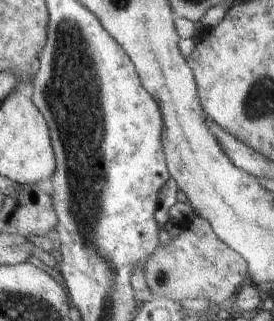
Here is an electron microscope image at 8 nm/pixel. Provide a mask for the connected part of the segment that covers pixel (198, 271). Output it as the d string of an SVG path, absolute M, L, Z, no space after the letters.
M198 216L193 221L182 223L181 235L177 238L172 238L172 241L165 246L158 246L156 252L149 258L144 269L144 276L147 287L150 291L150 299L165 298L180 302L182 299L191 298L197 300L215 301L219 304L225 299L234 299L239 289L247 283L251 283L250 275L248 274L247 262L231 247L225 245L223 241L215 235L215 232L210 227L210 223Z

